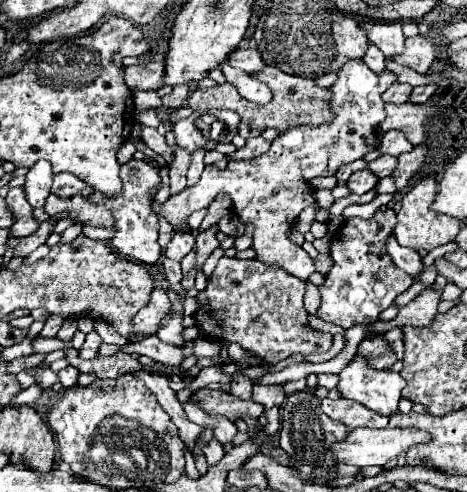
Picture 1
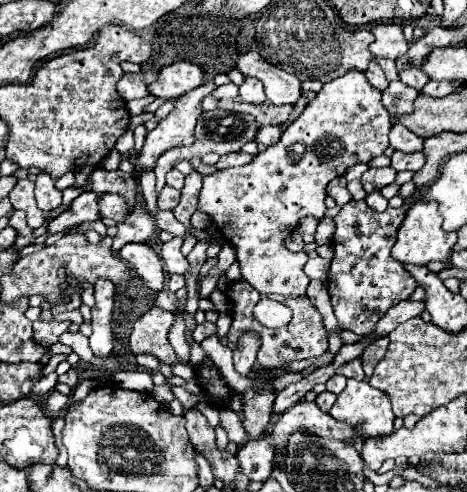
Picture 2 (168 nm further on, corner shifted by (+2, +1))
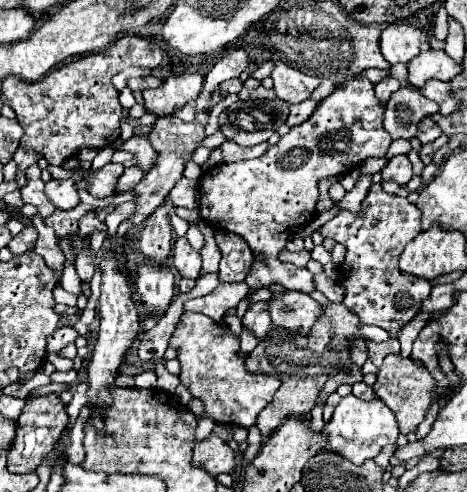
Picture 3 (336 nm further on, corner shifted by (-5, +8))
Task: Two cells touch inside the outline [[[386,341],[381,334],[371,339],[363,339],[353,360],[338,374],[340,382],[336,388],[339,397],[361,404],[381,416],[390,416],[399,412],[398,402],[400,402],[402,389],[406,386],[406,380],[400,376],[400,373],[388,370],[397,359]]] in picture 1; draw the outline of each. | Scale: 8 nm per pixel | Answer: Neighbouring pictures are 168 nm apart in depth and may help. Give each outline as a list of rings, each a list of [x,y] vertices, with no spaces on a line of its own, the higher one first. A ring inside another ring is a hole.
[[[379,334],[360,342],[357,353],[366,358],[369,368],[386,370],[397,361],[394,351],[390,349],[386,341],[385,337]]]
[[[357,353],[353,360],[338,374],[338,377],[340,382],[338,382],[336,389],[339,397],[361,404],[381,416],[390,416],[399,412],[398,402],[400,402],[402,389],[406,386],[406,380],[400,376],[400,373],[393,373],[388,369],[369,368],[366,358]]]

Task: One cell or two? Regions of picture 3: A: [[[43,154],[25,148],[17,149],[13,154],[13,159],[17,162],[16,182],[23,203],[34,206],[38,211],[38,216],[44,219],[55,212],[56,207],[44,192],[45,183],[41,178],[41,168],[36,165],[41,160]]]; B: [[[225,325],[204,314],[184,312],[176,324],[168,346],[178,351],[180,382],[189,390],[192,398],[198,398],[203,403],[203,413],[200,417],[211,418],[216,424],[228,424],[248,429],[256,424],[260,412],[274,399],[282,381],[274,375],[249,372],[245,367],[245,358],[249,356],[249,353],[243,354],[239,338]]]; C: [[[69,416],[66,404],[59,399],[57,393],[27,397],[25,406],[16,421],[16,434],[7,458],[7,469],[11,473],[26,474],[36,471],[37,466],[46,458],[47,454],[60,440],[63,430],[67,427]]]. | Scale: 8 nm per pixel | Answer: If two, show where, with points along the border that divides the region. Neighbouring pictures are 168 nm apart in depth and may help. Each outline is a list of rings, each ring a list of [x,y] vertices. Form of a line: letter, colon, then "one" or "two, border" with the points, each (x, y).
A: two, border (35, 165), (32, 164), (24, 172), (25, 183), (21, 189)
B: one
C: one

